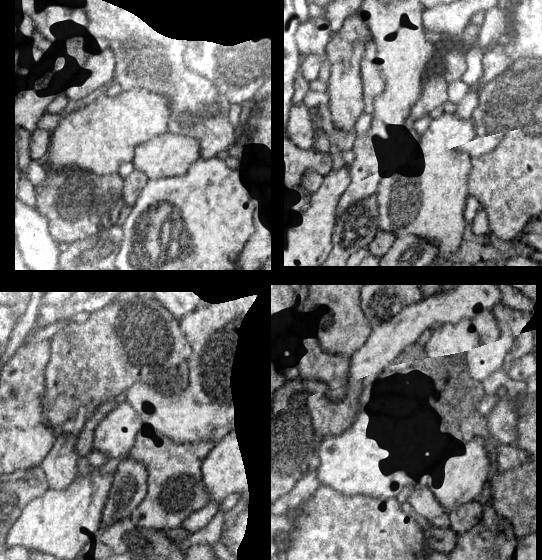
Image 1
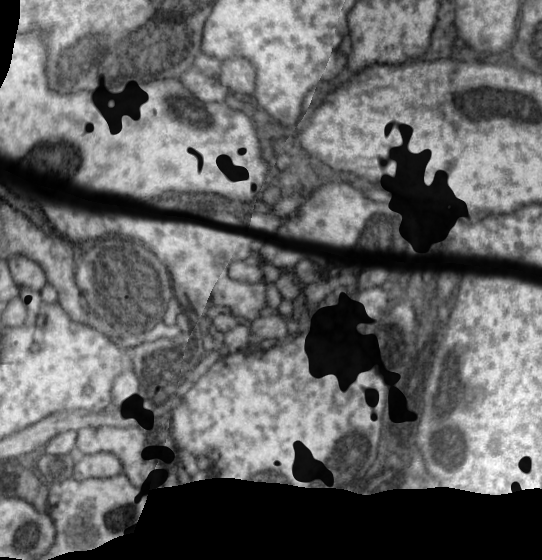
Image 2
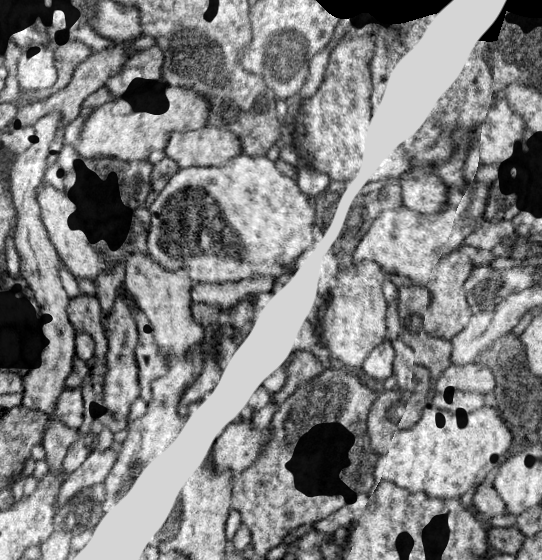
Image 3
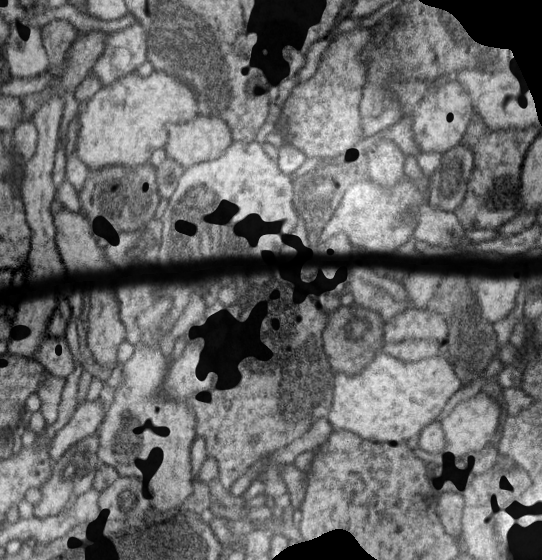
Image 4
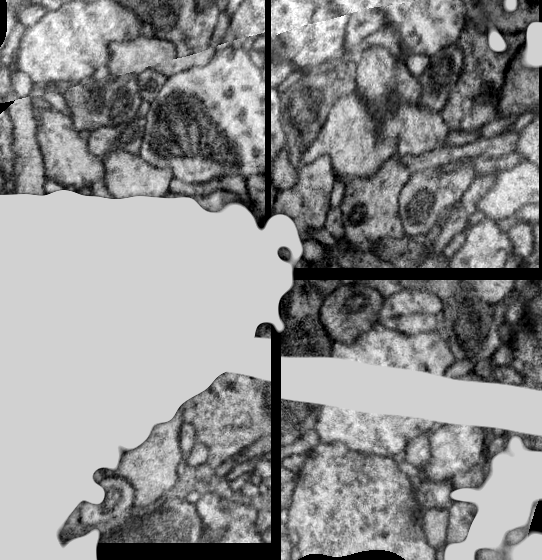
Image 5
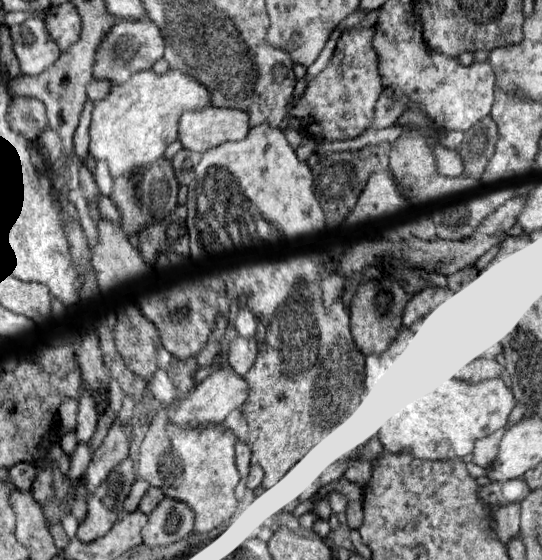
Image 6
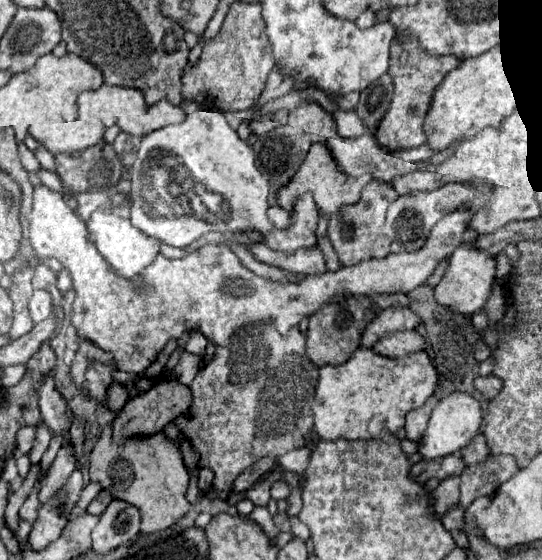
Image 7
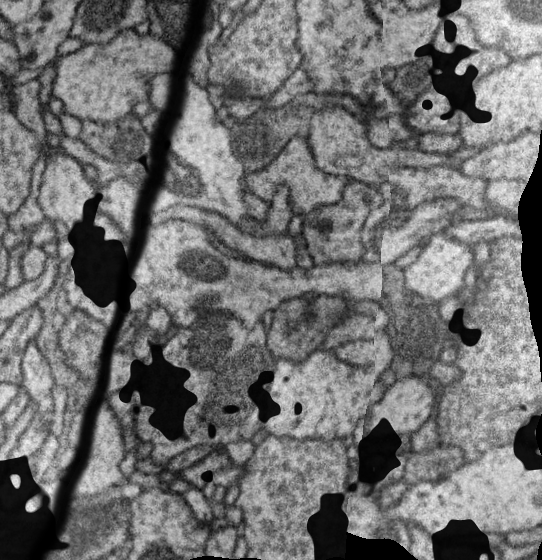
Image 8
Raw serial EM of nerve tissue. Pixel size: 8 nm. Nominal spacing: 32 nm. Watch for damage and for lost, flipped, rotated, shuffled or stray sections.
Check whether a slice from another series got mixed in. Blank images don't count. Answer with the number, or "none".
2

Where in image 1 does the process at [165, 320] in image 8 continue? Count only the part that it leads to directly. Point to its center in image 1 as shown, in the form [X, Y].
[458, 89]

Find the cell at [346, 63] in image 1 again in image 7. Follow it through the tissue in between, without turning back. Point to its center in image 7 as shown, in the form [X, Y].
[93, 369]

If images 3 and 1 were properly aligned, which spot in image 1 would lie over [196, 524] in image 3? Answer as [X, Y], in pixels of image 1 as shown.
[433, 212]

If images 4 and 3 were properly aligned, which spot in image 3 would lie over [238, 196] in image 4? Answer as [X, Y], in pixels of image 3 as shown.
[245, 206]

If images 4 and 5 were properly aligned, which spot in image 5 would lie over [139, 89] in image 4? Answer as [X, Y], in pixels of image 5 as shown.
[87, 12]

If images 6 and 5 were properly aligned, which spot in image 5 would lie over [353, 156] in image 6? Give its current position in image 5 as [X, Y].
[320, 81]

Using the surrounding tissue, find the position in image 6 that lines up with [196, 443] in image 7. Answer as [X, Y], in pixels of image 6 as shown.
[247, 441]

